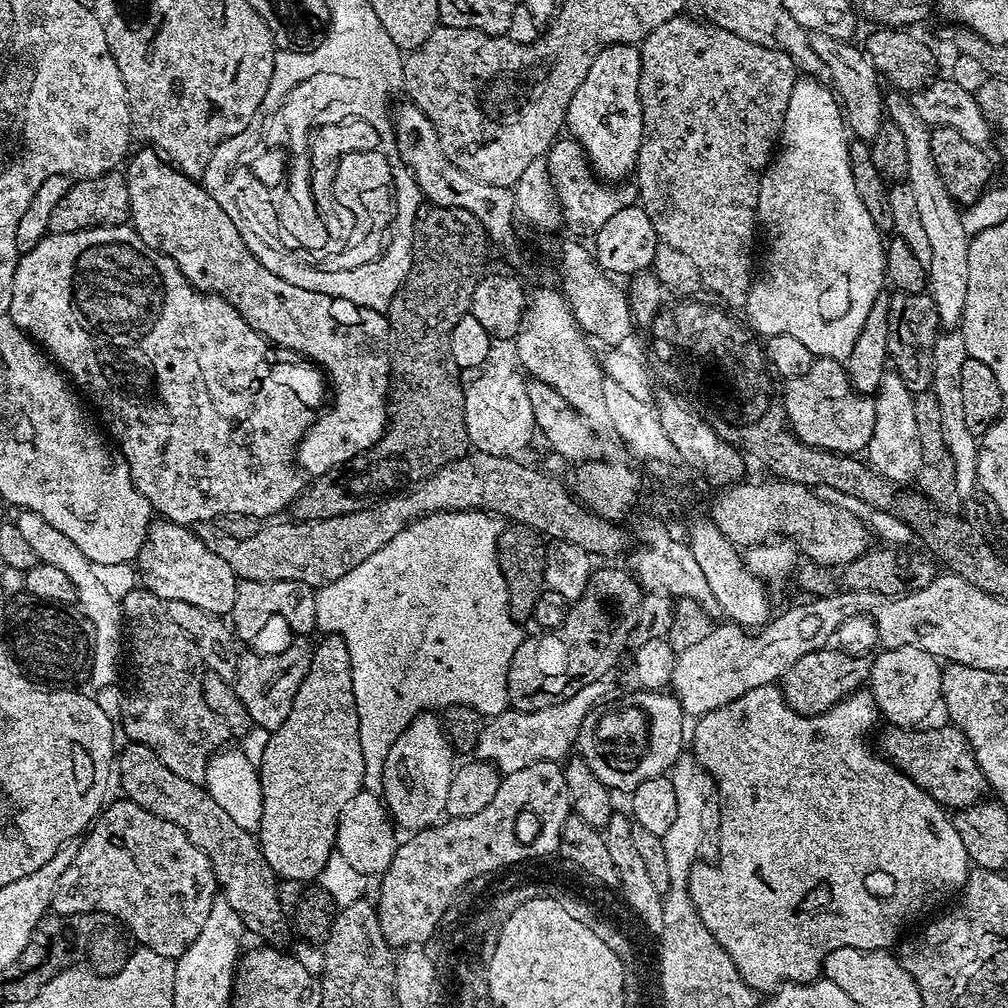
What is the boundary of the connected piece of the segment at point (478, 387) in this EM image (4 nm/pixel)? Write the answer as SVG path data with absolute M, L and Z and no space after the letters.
M485 367L472 384L465 387L463 421L469 445L477 452L495 456L519 455L537 433L533 406L530 403L528 384L523 375L502 368Z

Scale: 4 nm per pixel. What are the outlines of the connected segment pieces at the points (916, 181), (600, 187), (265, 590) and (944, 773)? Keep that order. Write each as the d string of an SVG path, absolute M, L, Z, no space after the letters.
M896 90L887 93L886 116L891 123L900 127L900 133L906 142L908 159L906 182L914 190L914 198L918 201L918 214L922 217L922 226L926 229L926 238L930 241L932 251L930 262L926 265L927 283L930 285L930 295L938 310L941 325L952 330L964 319L970 237L962 226L961 209L946 190L938 166L932 157L932 134L928 123L912 108L911 99Z
M557 139L556 143L548 149L546 163L548 177L552 179L552 191L556 194L556 203L560 205L563 227L568 227L576 235L573 237L595 237L596 232L602 230L602 226L606 224L611 215L618 214L618 210L633 207L637 203L638 193L635 183L628 182L623 186L609 186L605 181L599 179L592 171L583 146L577 140Z
M240 580L236 585L230 627L237 641L252 640L272 619L285 620L296 634L317 631L316 592L302 582L254 582Z
M944 722L944 725L941 728L924 728L928 726L920 726L913 730L908 726L884 726L879 729L880 732L880 748L878 744L878 752L883 759L887 760L888 763L893 764L898 771L902 774L906 774L906 778L910 778L914 783L917 784L919 788L922 790L926 790L929 792L939 804L943 804L945 809L948 810L963 810L971 806L971 804L979 804L981 800L985 799L986 789L988 788L988 783L986 782L986 778L982 774L982 770L978 766L978 762L976 761L976 755L974 754L974 750L970 746L970 742L966 738L966 734L963 732L961 728L953 726L951 723Z

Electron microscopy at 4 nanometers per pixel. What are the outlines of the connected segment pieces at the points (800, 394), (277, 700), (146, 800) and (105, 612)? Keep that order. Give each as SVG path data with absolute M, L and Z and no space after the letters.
M813 359L810 370L804 376L794 376L784 388L783 415L793 436L806 446L820 448L823 452L841 452L844 456L860 454L867 449L874 430L876 402L871 395L861 394L848 380L845 365L838 360Z
M296 638L289 648L284 648L281 652L272 652L269 656L248 652L237 659L234 687L242 706L246 706L257 729L271 730L286 722L286 714L290 714L294 694L298 694L298 686L302 686L302 678L306 678L312 661L313 645L304 640L307 639Z
M128 742L118 752L118 780L125 788L127 799L138 806L150 810L166 822L174 822L210 862L216 875L219 891L238 910L245 929L249 933L257 932L260 936L276 936L284 928L284 908L280 905L280 896L272 883L278 877L266 862L260 849L260 841L242 826L236 825L222 806L210 798L210 794L200 784L190 782L174 770L170 770L144 744Z
M17 511L14 522L18 526L18 534L34 550L37 561L50 566L58 566L70 578L72 585L76 587L76 603L79 615L83 616L92 624L92 658L90 661L90 677L96 688L108 688L116 680L116 671L122 668L122 636L120 640L120 628L122 629L122 604L121 601L110 598L106 594L106 586L98 582L98 574L90 558L62 534L55 526L50 526L42 514L33 512Z

